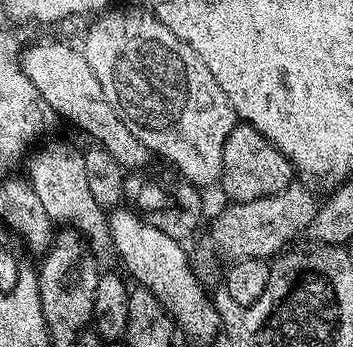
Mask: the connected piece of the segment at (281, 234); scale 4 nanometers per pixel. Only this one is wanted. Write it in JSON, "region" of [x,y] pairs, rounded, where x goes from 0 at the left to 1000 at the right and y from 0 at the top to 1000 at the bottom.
{"region":[[[847,530],[813,536],[799,553],[754,565],[742,576],[657,582],[601,640],[601,697],[612,706],[612,732],[637,744],[637,758],[646,761],[700,744],[768,746],[807,715],[824,712],[827,692],[870,666],[878,634],[890,634],[898,597],[901,571]]]}

